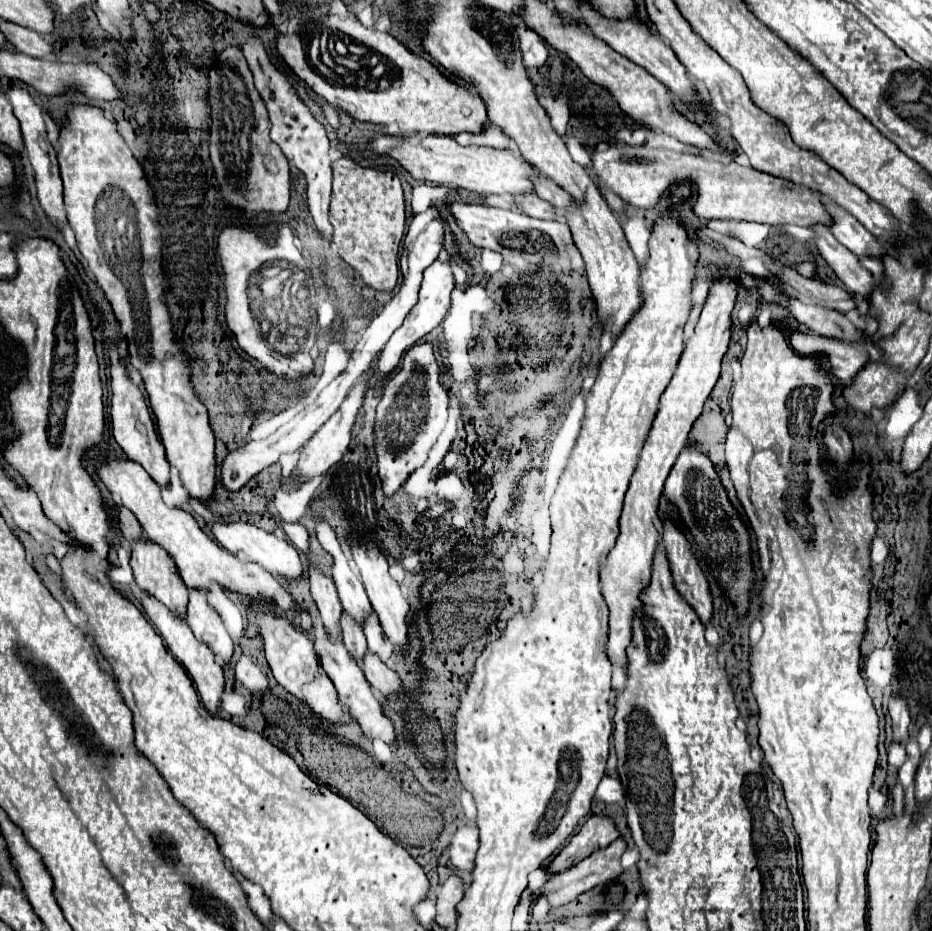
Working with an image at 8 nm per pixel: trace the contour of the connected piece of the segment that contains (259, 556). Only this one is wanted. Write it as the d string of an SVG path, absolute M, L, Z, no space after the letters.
M215 522L211 528L213 536L217 538L217 542L229 550L233 556L237 556L241 562L257 562L261 564L265 570L269 570L273 576L283 576L283 578L299 578L305 572L305 564L301 562L301 556L297 554L297 550L293 550L293 546L289 546L289 542L277 538L273 532L265 532L253 524L247 522Z

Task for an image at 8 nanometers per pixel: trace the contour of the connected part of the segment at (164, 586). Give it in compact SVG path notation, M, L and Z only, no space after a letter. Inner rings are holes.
M141 538L133 542L133 550L131 550L131 568L137 580L137 586L149 594L153 594L159 602L165 602L165 606L169 606L173 610L173 614L177 614L181 620L185 620L185 602L189 600L189 590L183 582L183 578L179 576L177 564L175 560L165 552L165 548L161 548L159 544L155 544L149 538Z

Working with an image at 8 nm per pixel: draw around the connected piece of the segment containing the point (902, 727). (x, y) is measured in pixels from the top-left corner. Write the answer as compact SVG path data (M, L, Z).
M899 694L891 696L889 714L891 714L891 720L893 720L893 740L905 742L905 738L909 738L911 718L909 718L909 706Z

